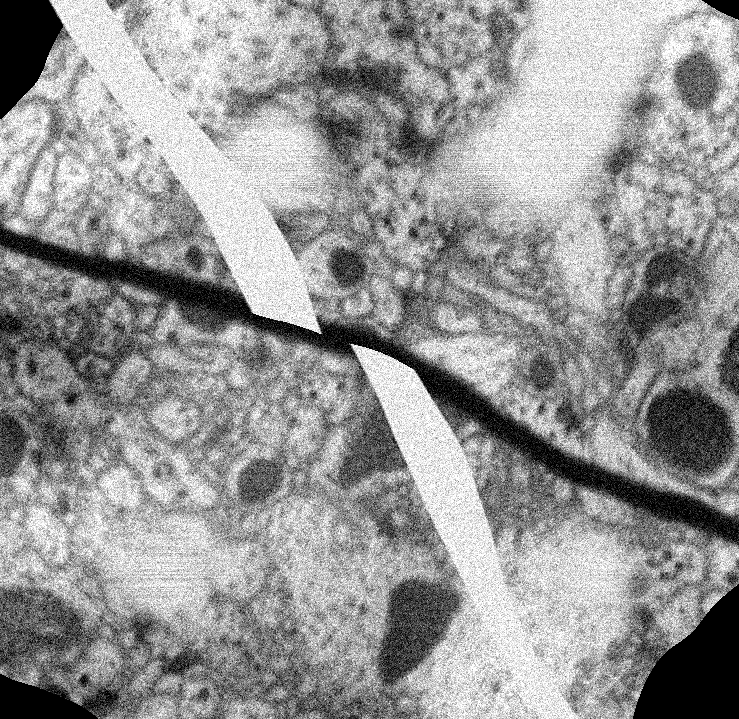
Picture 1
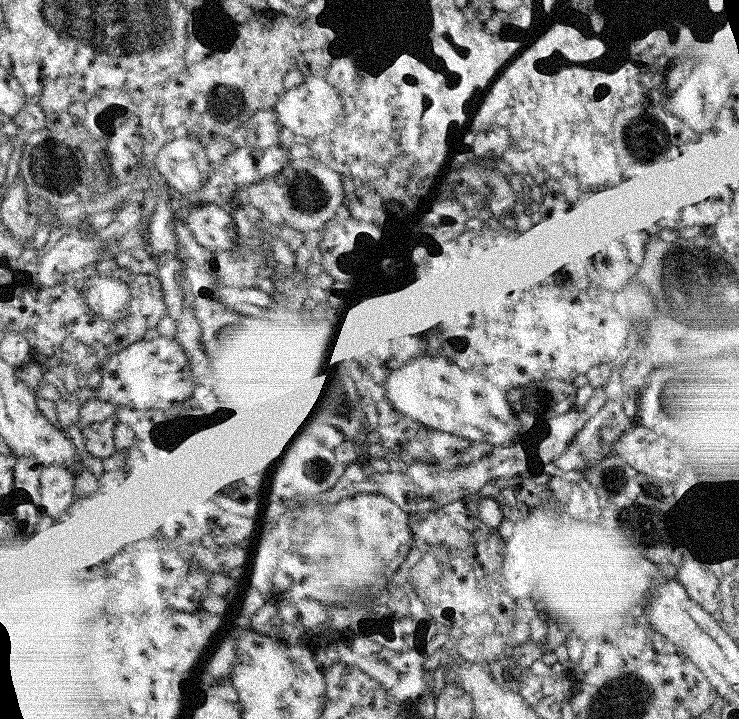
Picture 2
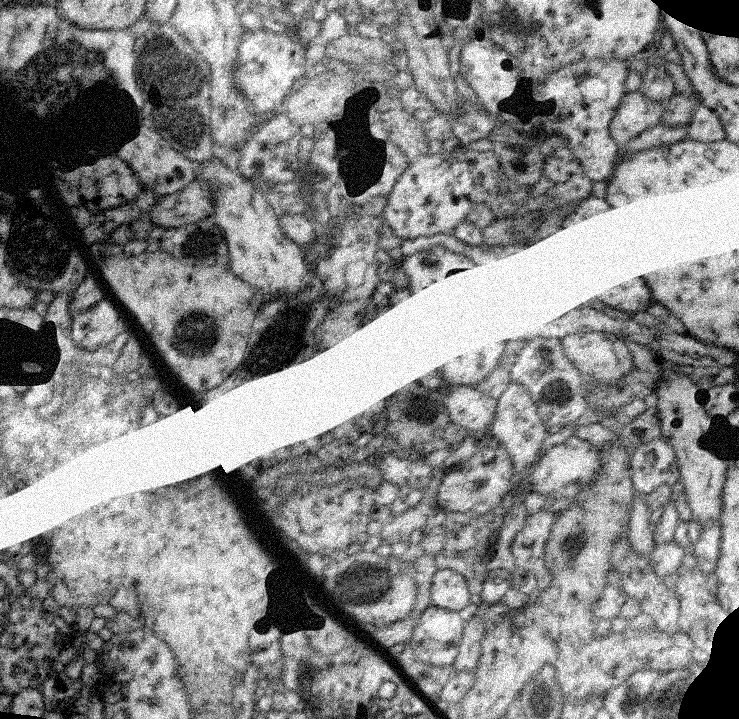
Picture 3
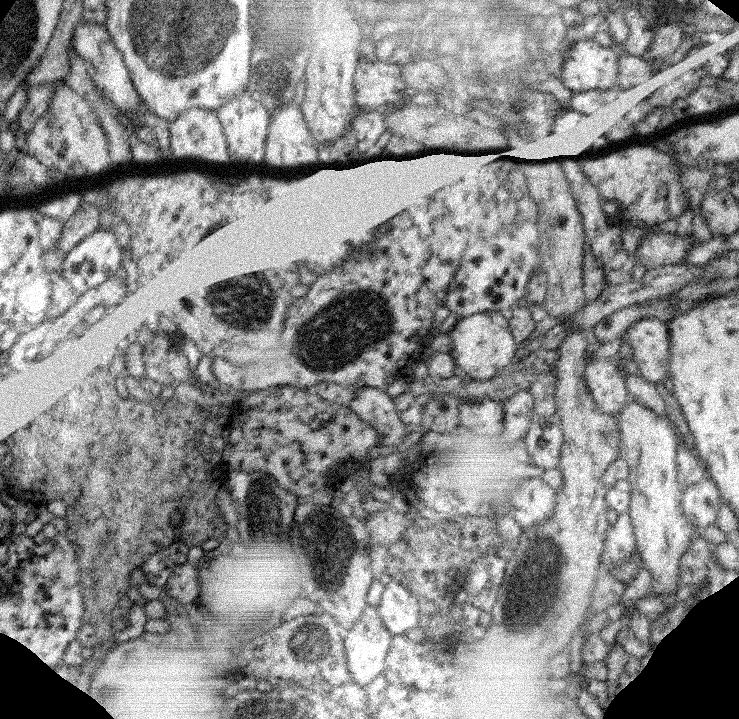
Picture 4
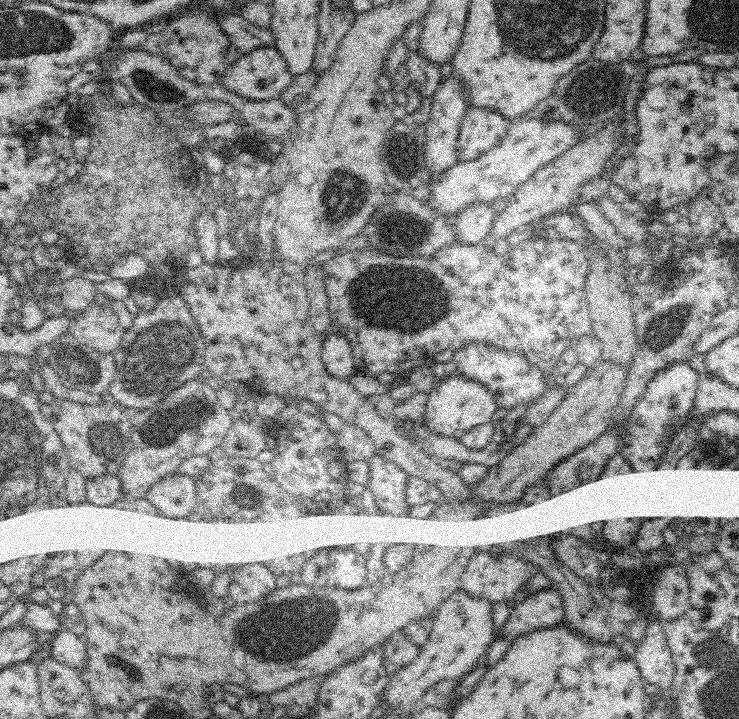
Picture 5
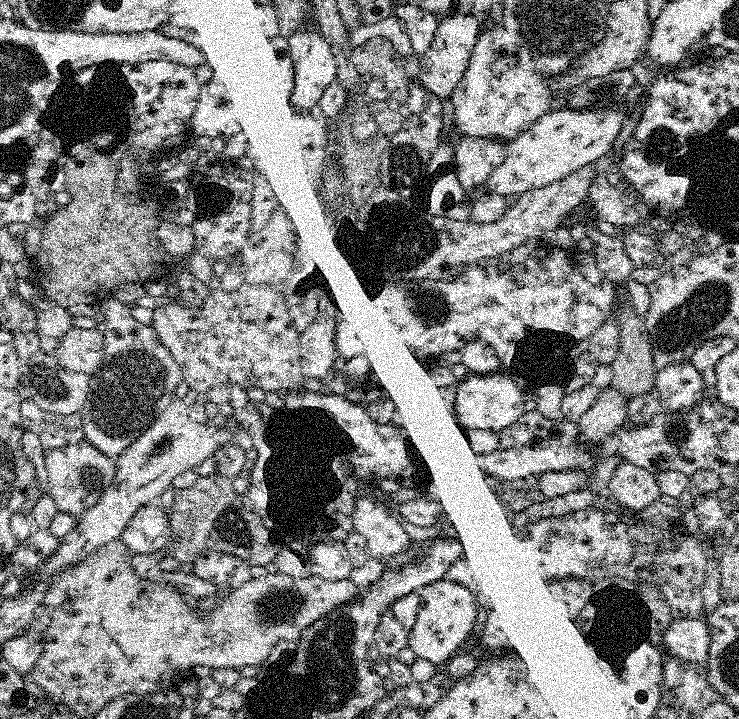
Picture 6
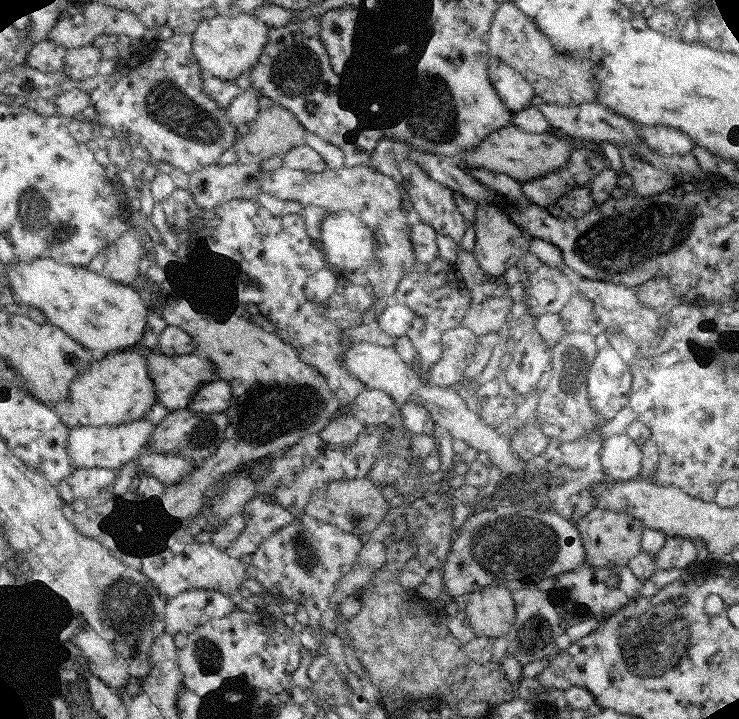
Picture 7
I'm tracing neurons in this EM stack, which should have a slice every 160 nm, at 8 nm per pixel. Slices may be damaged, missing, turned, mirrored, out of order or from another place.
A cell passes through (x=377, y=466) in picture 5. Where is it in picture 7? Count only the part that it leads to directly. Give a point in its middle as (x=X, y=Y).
(x=500, y=244)

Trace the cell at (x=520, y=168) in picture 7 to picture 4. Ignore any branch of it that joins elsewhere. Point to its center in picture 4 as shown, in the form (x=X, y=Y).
(x=663, y=533)

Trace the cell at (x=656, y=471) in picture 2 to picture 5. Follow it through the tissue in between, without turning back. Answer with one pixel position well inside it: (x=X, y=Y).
(x=484, y=128)

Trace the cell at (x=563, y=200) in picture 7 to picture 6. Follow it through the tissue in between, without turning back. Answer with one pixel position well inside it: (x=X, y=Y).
(x=390, y=637)

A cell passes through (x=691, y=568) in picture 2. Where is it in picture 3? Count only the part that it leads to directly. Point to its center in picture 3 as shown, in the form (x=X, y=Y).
(x=162, y=1)

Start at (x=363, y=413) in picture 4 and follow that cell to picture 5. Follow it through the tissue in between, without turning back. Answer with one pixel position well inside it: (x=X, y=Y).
(x=337, y=355)

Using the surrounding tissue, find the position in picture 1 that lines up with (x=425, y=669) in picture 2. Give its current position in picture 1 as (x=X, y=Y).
(x=498, y=85)

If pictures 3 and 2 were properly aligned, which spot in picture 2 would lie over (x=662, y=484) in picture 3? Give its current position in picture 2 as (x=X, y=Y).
(x=51, y=388)

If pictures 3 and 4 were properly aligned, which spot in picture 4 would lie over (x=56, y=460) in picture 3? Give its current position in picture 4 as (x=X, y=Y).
(x=15, y=356)

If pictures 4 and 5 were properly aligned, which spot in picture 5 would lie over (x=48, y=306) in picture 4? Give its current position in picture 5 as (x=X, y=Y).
(x=216, y=63)

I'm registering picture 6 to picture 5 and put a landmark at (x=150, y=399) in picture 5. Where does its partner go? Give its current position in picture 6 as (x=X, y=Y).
(x=133, y=425)

